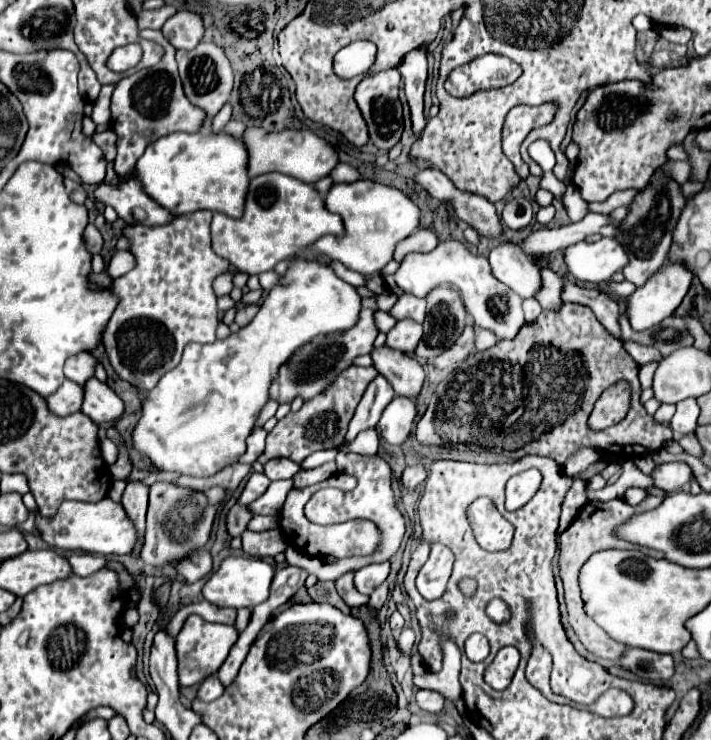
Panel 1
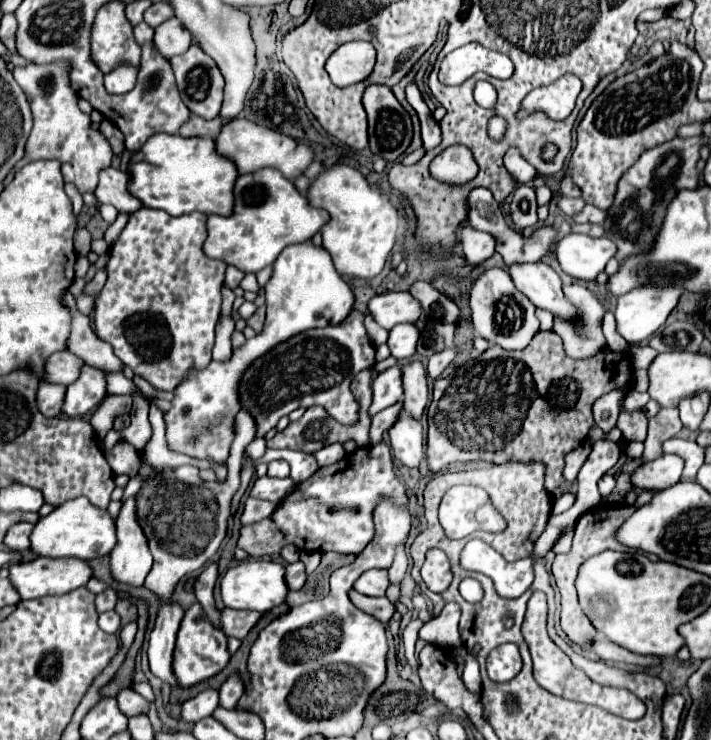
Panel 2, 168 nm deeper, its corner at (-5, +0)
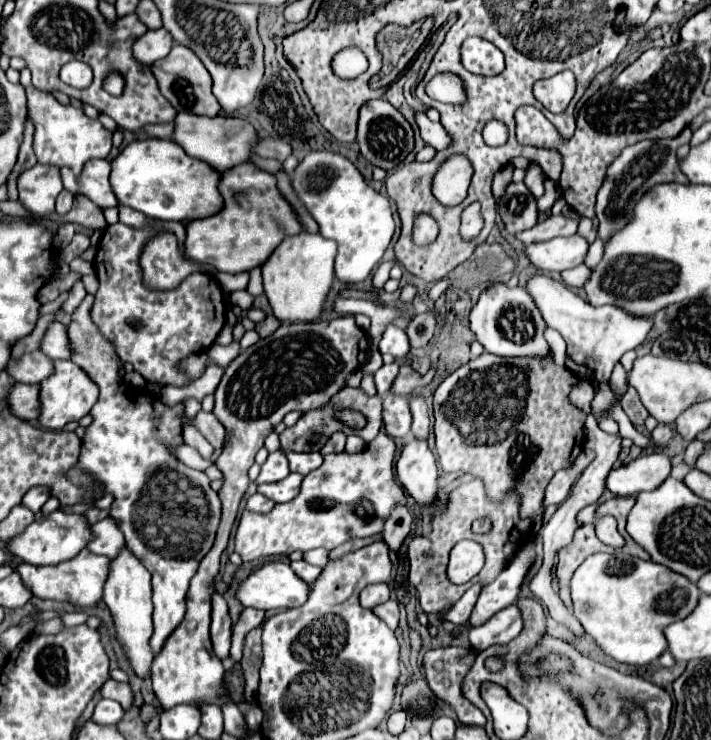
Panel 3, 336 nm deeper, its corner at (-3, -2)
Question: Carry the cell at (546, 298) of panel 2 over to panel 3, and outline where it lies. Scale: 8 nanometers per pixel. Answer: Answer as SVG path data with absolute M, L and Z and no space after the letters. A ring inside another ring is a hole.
M544 274L528 280L526 288L528 292L532 292L532 298L540 308L546 324L550 328L556 328L566 340L570 360L574 360L580 366L586 366L598 382L606 382L622 354L640 346L652 328L652 320L632 318L630 314L624 314L624 310L616 310L616 306L596 308L564 284L560 284L558 280L548 278Z

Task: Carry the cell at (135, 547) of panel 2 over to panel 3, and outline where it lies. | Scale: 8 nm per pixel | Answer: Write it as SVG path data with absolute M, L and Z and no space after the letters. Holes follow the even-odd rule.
M128 548L120 552L116 560L112 560L110 566L110 576L108 584L104 588L104 602L112 614L114 628L116 628L116 638L126 654L126 660L134 674L138 678L150 678L152 662L154 662L154 652L150 646L152 638L152 600L150 600L152 588L150 588L150 574L144 568L140 560L136 560Z

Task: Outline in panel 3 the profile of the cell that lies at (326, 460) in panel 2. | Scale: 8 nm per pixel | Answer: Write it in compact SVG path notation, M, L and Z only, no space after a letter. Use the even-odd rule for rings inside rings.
M336 432L330 436L330 440L324 444L324 448L320 450L322 454L330 454L330 452L342 452L346 444L346 434L344 432Z

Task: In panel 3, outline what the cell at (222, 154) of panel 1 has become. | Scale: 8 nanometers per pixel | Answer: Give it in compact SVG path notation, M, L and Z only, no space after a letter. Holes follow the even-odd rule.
M138 138L130 142L114 160L110 184L118 206L130 206L156 220L198 220L216 214L222 206L216 190L220 174L206 162L192 160L176 142L160 138Z

